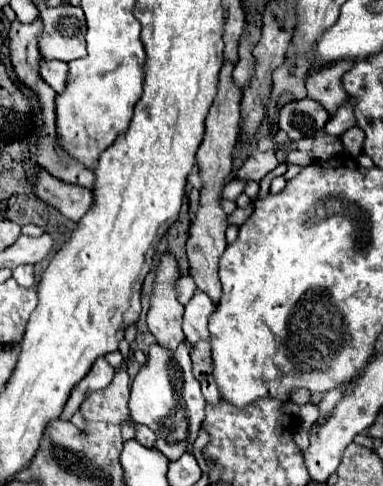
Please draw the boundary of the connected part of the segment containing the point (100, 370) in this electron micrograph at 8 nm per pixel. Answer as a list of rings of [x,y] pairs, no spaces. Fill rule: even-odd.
[[[97,358],[91,372],[73,388],[73,394],[69,396],[69,402],[65,404],[61,420],[69,420],[77,412],[81,402],[89,396],[89,392],[103,390],[105,386],[109,386],[109,382],[113,380],[113,374],[115,374],[113,366],[109,366],[109,362],[105,362],[105,358]]]

